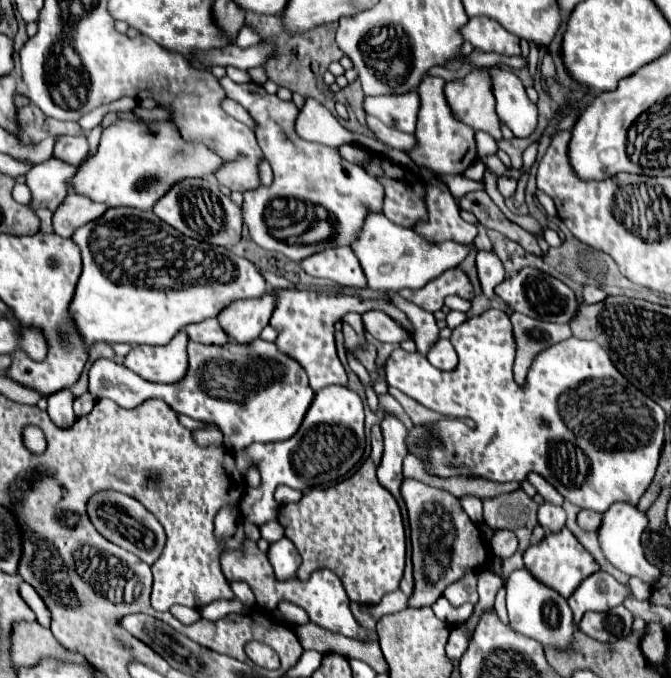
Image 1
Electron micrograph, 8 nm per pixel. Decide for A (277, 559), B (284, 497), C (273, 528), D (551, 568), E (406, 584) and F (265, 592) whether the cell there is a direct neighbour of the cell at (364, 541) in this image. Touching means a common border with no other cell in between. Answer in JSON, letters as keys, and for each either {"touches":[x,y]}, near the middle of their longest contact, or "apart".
{"A":{"touches":[298,553]},"B":{"touches":[294,501]},"C":{"touches":[281,525]},"D":"apart","E":{"touches":[401,576]},"F":{"touches":[334,574]}}

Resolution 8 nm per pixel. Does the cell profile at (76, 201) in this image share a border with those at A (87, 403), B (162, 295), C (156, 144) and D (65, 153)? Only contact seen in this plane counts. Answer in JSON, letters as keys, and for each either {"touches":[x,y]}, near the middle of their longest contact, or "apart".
{"A":"apart","B":{"touches":[87,222]},"C":{"touches":[90,198]},"D":"apart"}

